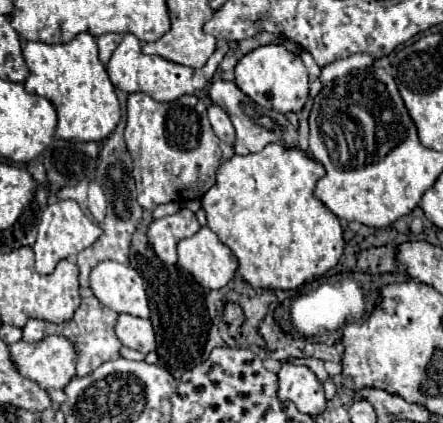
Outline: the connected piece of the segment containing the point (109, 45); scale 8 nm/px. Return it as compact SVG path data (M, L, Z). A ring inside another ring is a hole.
M107 33L107 35L99 35L97 37L97 49L99 49L99 61L103 65L109 63L113 51L117 49L117 45L121 43L123 35L121 33Z

